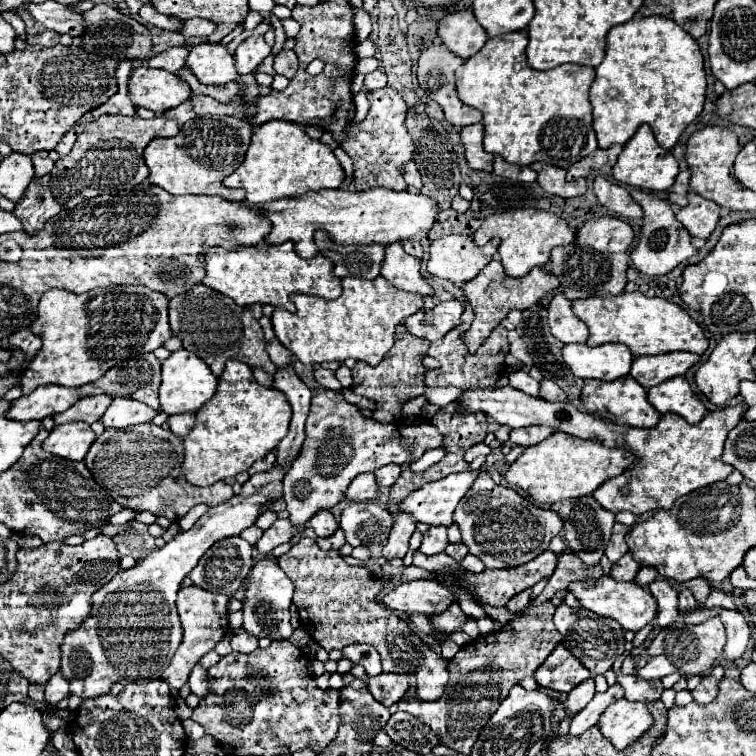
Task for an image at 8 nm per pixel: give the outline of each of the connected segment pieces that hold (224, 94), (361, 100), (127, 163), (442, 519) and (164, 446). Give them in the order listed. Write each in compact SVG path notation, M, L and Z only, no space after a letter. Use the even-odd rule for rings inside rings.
M183 68L179 72L179 78L185 80L195 94L207 94L207 96L223 102L223 104L231 104L239 98L241 86L237 82L231 82L231 84L225 84L225 86L203 86L203 84L199 84L199 80L195 80L195 76L191 76L191 72L187 72L187 68Z
M363 86L361 91L354 96L353 101L356 107L356 115L352 121L352 124L359 123L365 119L368 109L369 101L367 99L368 90Z
M121 114L101 116L85 126L73 150L55 162L55 168L45 178L33 178L23 198L15 204L13 214L21 220L29 234L39 232L43 224L59 214L63 208L73 208L79 202L99 194L123 194L147 178L147 164L143 160L145 146L159 136L175 136L179 124L163 116L143 120ZM69 164L69 166L67 166Z
M465 470L459 474L449 474L441 480L427 482L423 488L413 490L405 500L401 500L399 510L425 524L449 526L453 522L451 516L455 506L471 488L477 474L479 470Z
M145 424L143 432L105 428L85 456L85 466L95 476L95 482L103 486L121 506L133 510L149 510L155 516L177 520L183 518L195 504L219 506L233 498L233 490L227 482L215 482L207 488L189 484L181 474L181 462L183 440L171 430L163 430L153 424Z

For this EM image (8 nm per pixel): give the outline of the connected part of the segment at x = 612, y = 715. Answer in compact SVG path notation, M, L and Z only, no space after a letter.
M619 698L607 706L597 722L603 736L609 738L619 750L635 742L643 732L647 732L651 724L653 716L647 712L645 704L631 702L627 698Z

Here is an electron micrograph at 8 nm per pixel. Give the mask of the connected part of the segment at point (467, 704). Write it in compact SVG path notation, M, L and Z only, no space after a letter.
M545 602L537 608L529 608L521 618L509 622L501 630L479 636L477 640L465 644L447 662L449 682L445 694L437 702L421 702L416 696L404 698L398 702L399 710L413 714L427 724L435 734L439 734L441 744L457 750L459 754L469 754L479 732L507 698L511 686L519 684L519 680L525 676L533 676L553 652L557 642L561 642L561 636L551 620L553 612L555 606Z

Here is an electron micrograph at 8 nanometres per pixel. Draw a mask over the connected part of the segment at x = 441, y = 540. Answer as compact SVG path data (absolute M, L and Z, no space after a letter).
M429 526L429 530L423 534L423 542L419 546L419 550L427 556L431 554L439 554L445 550L447 546L447 530L443 526Z

